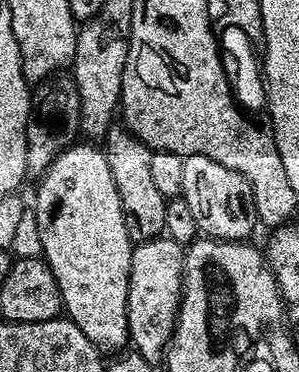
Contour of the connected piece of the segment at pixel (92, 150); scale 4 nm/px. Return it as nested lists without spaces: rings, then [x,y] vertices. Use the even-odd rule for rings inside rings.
[[[76,142],[48,166],[38,177],[37,184],[39,189],[35,192],[33,209],[43,247],[41,256],[51,267],[53,278],[57,278],[66,319],[72,320],[77,330],[81,330],[100,353],[115,354],[126,349],[131,339],[127,299],[133,241],[125,226],[121,194],[117,194],[117,182],[113,182],[113,170],[109,170],[107,156],[102,147],[94,143]]]

